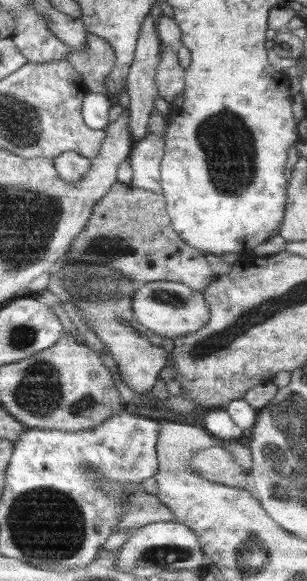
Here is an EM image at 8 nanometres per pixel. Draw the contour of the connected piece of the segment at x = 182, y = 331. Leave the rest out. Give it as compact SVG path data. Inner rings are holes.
M152 281L139 284L132 291L133 318L164 338L173 339L199 331L209 321L209 306L204 295L184 283Z

